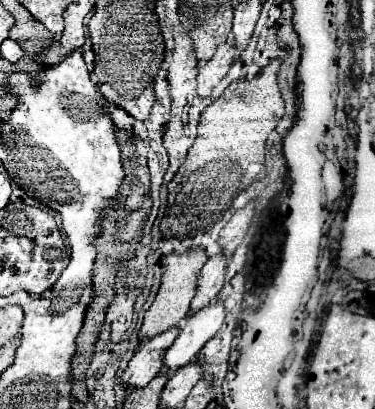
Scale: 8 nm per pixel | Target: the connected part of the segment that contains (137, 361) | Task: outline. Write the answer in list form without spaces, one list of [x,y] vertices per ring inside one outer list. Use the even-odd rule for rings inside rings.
[[[173,326],[141,344],[141,348],[131,358],[121,382],[127,386],[147,386],[163,368],[163,354],[169,350],[179,334],[179,328]]]

